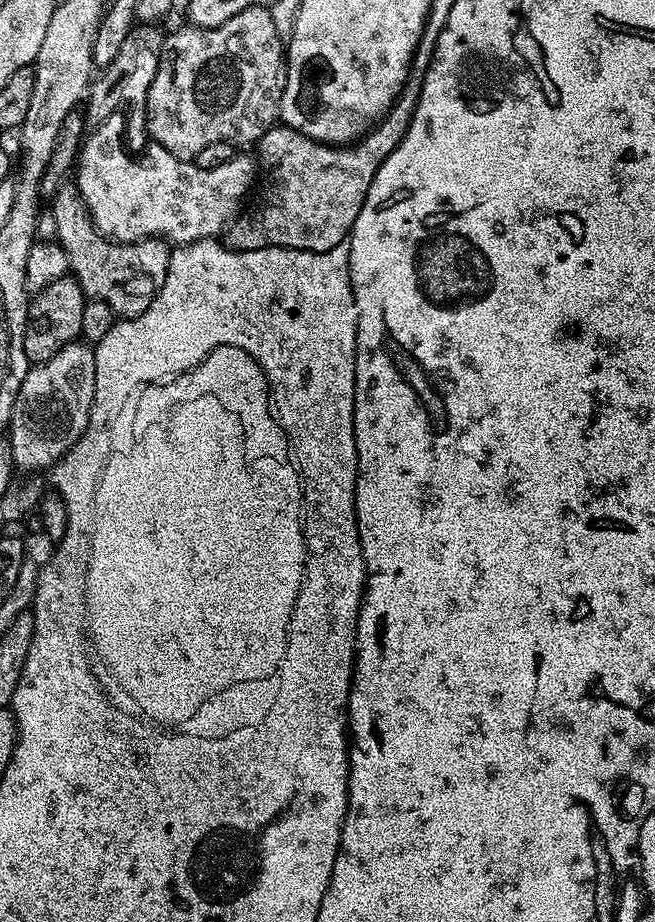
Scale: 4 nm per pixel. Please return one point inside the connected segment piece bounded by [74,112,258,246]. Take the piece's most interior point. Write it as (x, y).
(175, 200)

